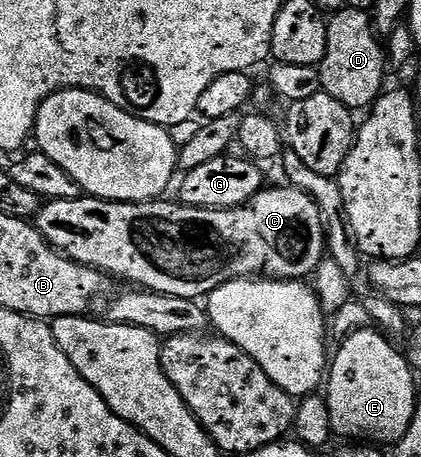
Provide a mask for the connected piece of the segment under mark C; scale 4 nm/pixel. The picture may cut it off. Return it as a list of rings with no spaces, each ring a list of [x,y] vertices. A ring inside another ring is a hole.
[[[281,184],[271,190],[259,190],[241,206],[211,210],[201,206],[186,206],[179,201],[107,202],[101,198],[81,196],[72,199],[45,201],[36,213],[34,225],[38,233],[59,254],[65,254],[83,266],[89,266],[125,278],[133,287],[153,294],[203,299],[227,282],[239,278],[263,276],[277,280],[304,280],[315,275],[318,264],[326,257],[324,221],[318,204],[306,192]]]

